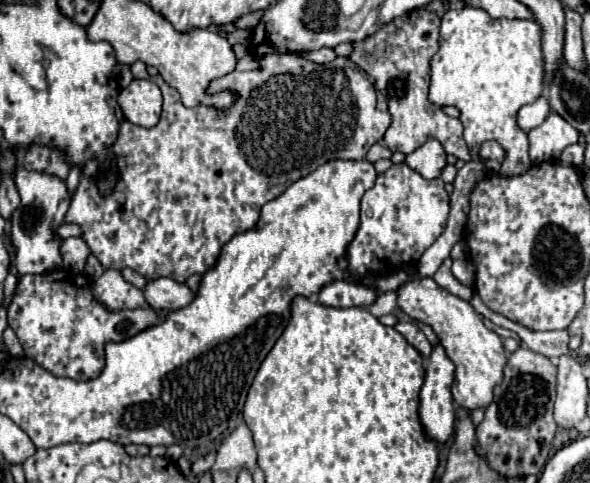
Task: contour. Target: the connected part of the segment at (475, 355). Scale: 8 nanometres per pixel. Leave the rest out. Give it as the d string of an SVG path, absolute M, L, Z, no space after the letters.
M432 278L410 280L396 290L396 296L398 296L398 306L410 318L432 326L432 330L440 338L448 358L456 364L452 394L454 394L454 400L458 402L458 406L462 406L466 410L486 408L492 402L494 386L498 386L504 378L502 370L506 366L506 350L502 346L500 336L484 326L482 318L476 314L476 310L470 306L470 302L440 288Z

